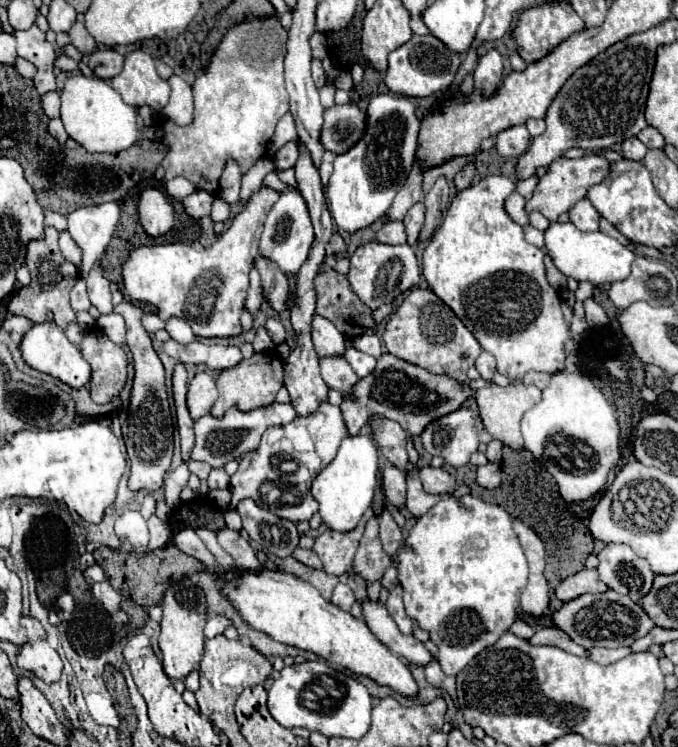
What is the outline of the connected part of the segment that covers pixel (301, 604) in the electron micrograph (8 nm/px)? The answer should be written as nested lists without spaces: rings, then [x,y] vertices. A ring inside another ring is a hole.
[[[264,569],[260,575],[242,571],[234,581],[224,587],[224,595],[230,597],[242,619],[256,631],[264,631],[272,639],[312,651],[326,661],[342,665],[344,669],[370,677],[378,685],[388,685],[404,697],[416,697],[418,685],[406,667],[404,659],[394,655],[366,625],[366,621],[352,617],[348,611],[326,601],[310,583],[282,573]]]

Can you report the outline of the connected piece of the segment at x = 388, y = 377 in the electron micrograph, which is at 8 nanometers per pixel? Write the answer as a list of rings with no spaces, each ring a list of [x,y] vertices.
[[[384,353],[378,359],[374,373],[370,373],[368,377],[364,377],[360,383],[354,385],[356,401],[344,399],[340,403],[340,411],[344,415],[348,435],[356,435],[360,431],[360,427],[368,423],[370,409],[372,409],[368,405],[368,401],[388,401],[388,419],[398,421],[406,433],[420,435],[422,429],[428,423],[432,423],[432,419],[440,419],[452,411],[460,409],[472,395],[474,395],[474,389],[470,389],[470,385],[466,385],[466,383],[456,383],[456,379],[452,379],[448,375],[436,375],[422,367],[416,369],[416,365],[406,363],[390,353]]]

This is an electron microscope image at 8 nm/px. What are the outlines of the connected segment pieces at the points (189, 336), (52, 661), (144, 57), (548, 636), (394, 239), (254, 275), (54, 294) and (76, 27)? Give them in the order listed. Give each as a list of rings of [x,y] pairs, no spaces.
[[[172,317],[168,323],[166,323],[166,331],[170,333],[170,337],[178,343],[192,343],[196,337],[190,329],[190,325],[184,321],[184,319],[176,319]]]
[[[22,617],[22,625],[28,631],[28,641],[18,653],[18,667],[34,673],[46,683],[56,683],[62,675],[62,659],[48,645],[46,631],[34,617]]]
[[[144,51],[128,53],[122,73],[110,83],[116,87],[116,91],[120,91],[124,103],[130,107],[148,105],[154,111],[160,111],[170,97],[168,81],[156,73],[154,59]]]
[[[544,627],[544,629],[538,629],[532,639],[528,639],[528,643],[532,645],[554,645],[558,649],[564,649],[566,653],[572,653],[572,655],[580,655],[580,657],[586,657],[588,651],[584,647],[580,647],[578,643],[574,643],[564,631],[560,631],[558,627]]]
[[[388,221],[382,225],[382,229],[376,233],[378,243],[388,243],[388,245],[400,245],[406,243],[406,229],[402,221]]]
[[[252,269],[250,273],[250,287],[248,287],[248,299],[246,299],[246,311],[256,317],[258,311],[260,311],[260,305],[262,305],[262,285],[260,285],[260,275],[256,269]]]
[[[46,227],[44,239],[28,243],[26,265],[28,265],[28,271],[32,275],[32,283],[28,287],[22,287],[18,291],[18,295],[12,297],[12,301],[8,305],[8,311],[12,315],[24,315],[32,323],[44,323],[48,319],[48,313],[52,313],[56,325],[66,329],[68,323],[76,321],[76,313],[70,307],[68,293],[70,293],[70,289],[74,287],[74,283],[78,279],[78,269],[70,261],[66,261],[64,255],[60,253],[60,249],[58,249],[58,231],[54,227]]]
[[[74,23],[72,29],[68,31],[68,35],[70,35],[72,45],[74,45],[82,55],[92,55],[92,53],[98,49],[94,37],[86,31],[84,23]]]

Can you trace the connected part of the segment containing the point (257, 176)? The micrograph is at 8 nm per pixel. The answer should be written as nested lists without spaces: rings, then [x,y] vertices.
[[[260,159],[244,177],[242,177],[242,189],[240,189],[240,203],[244,205],[252,193],[256,193],[262,187],[262,179],[266,177],[266,173],[274,171],[274,161],[270,159]]]

